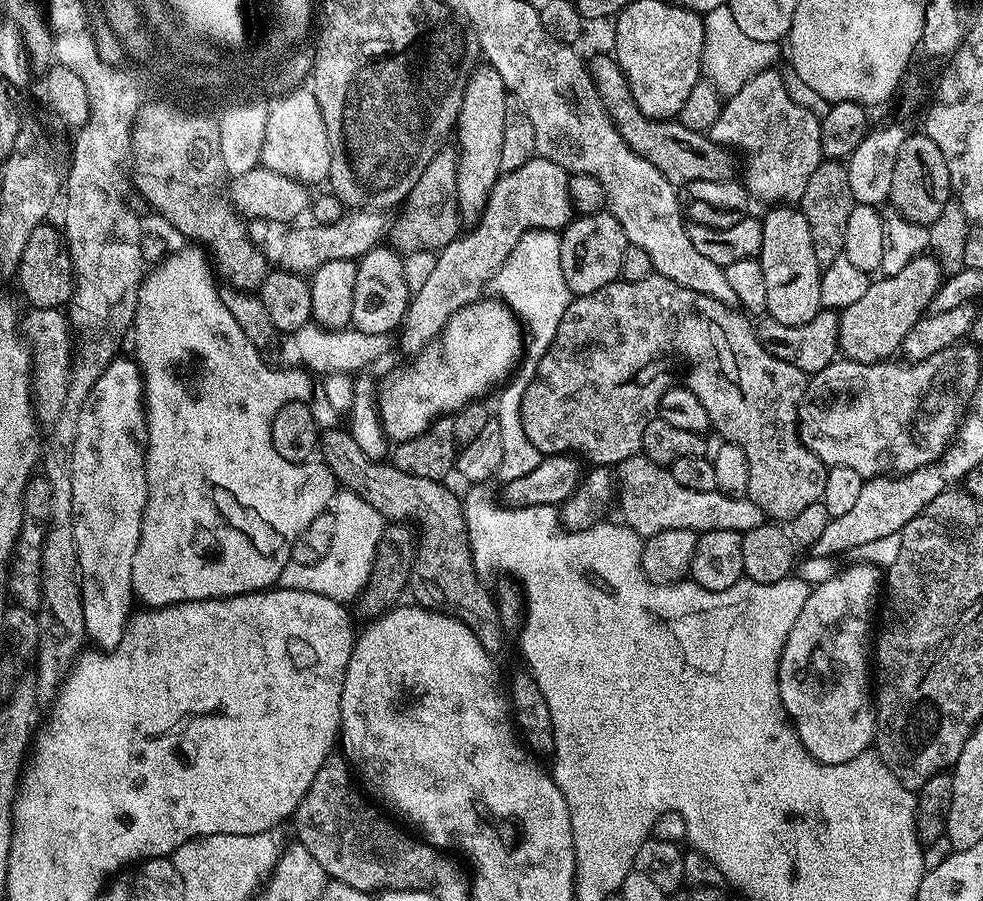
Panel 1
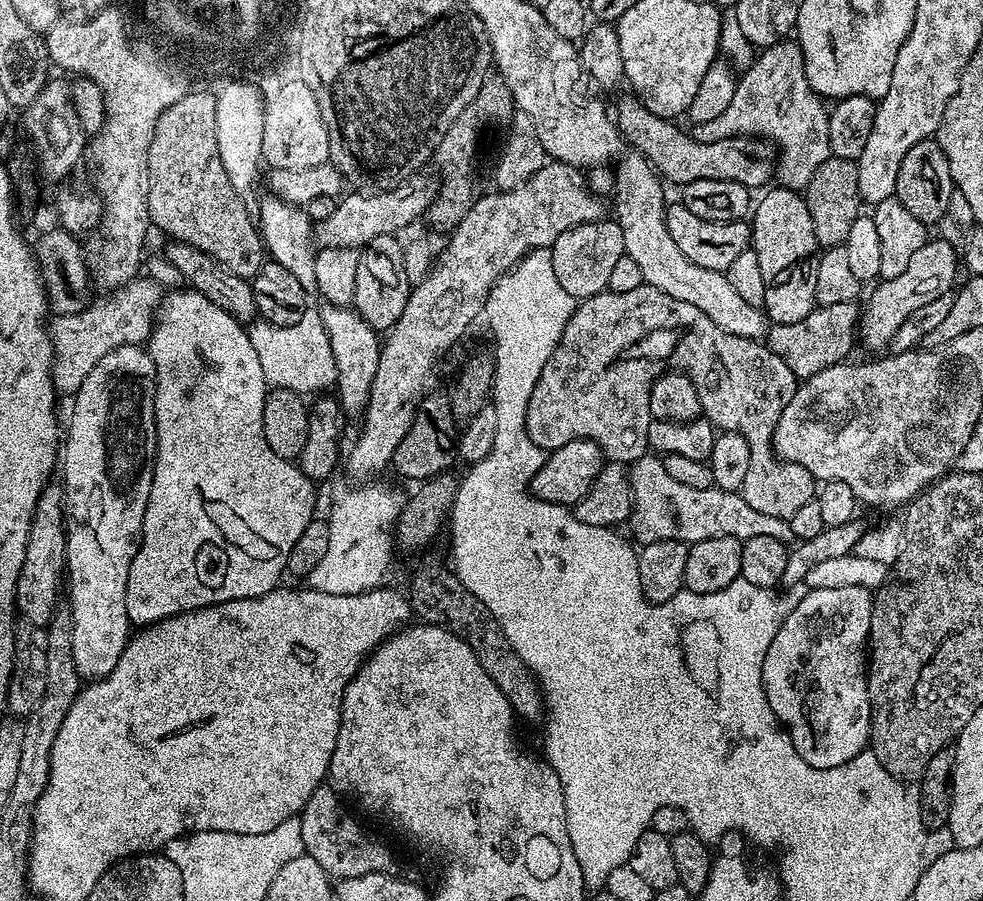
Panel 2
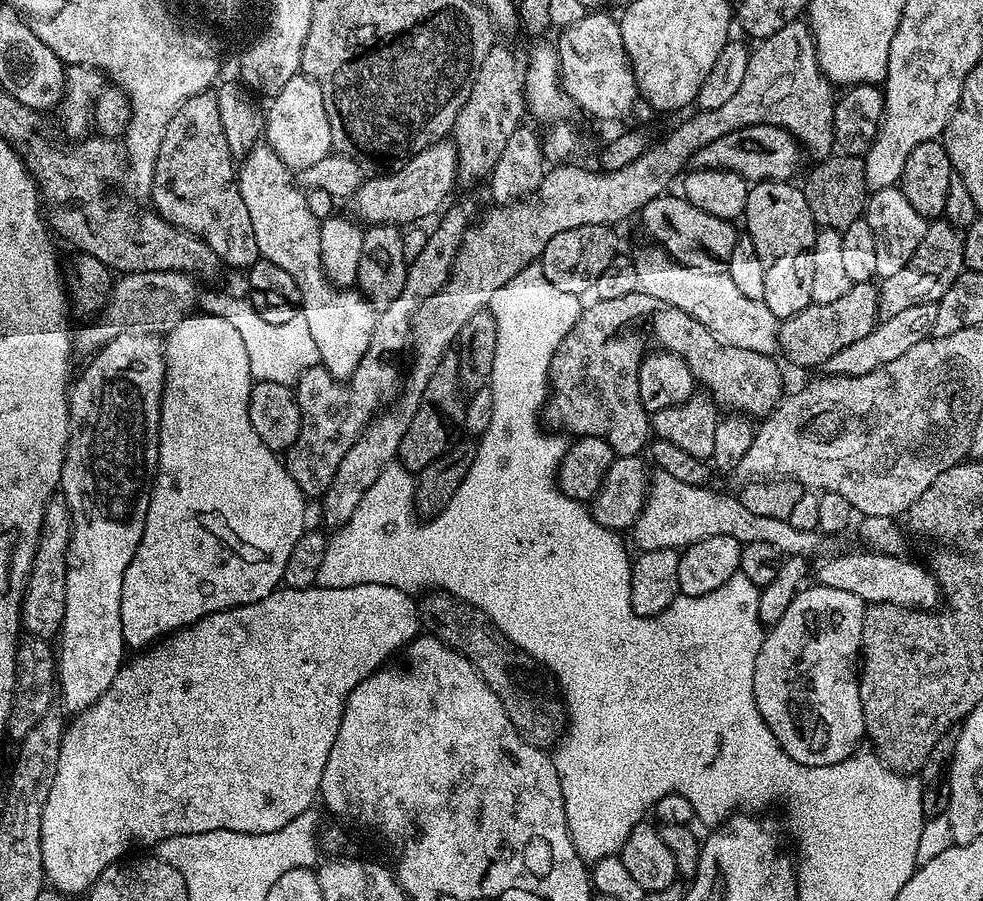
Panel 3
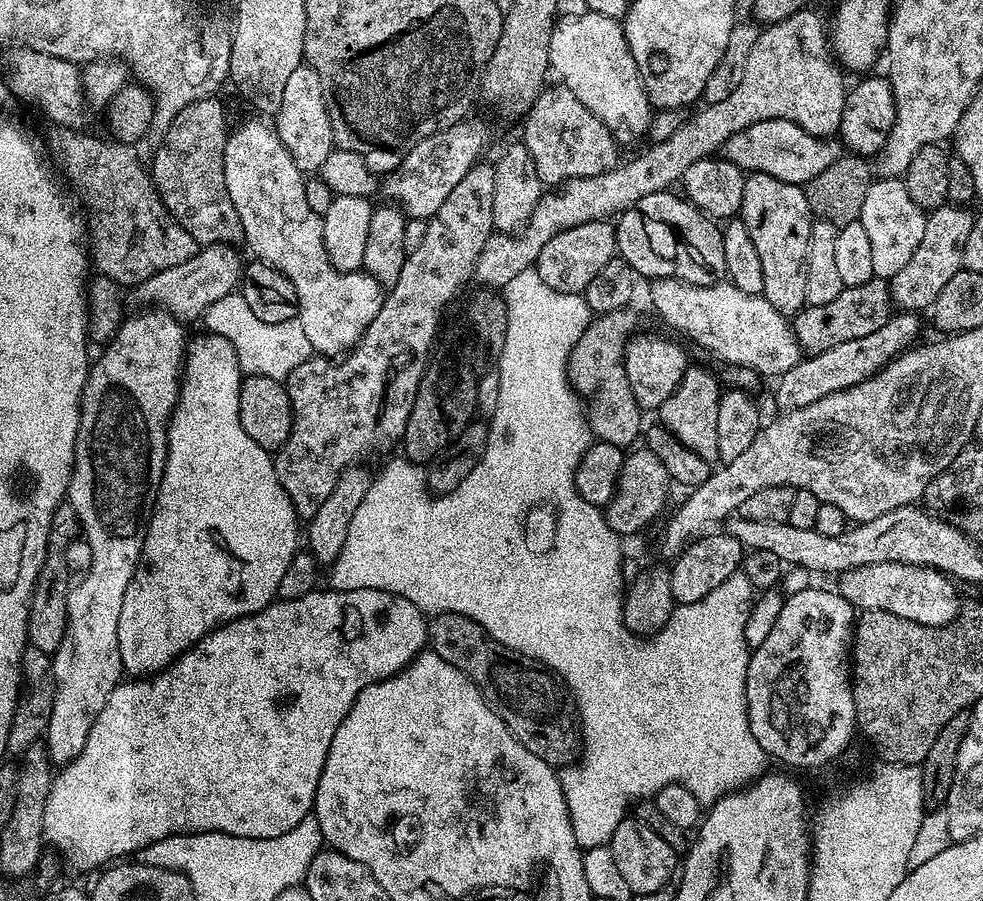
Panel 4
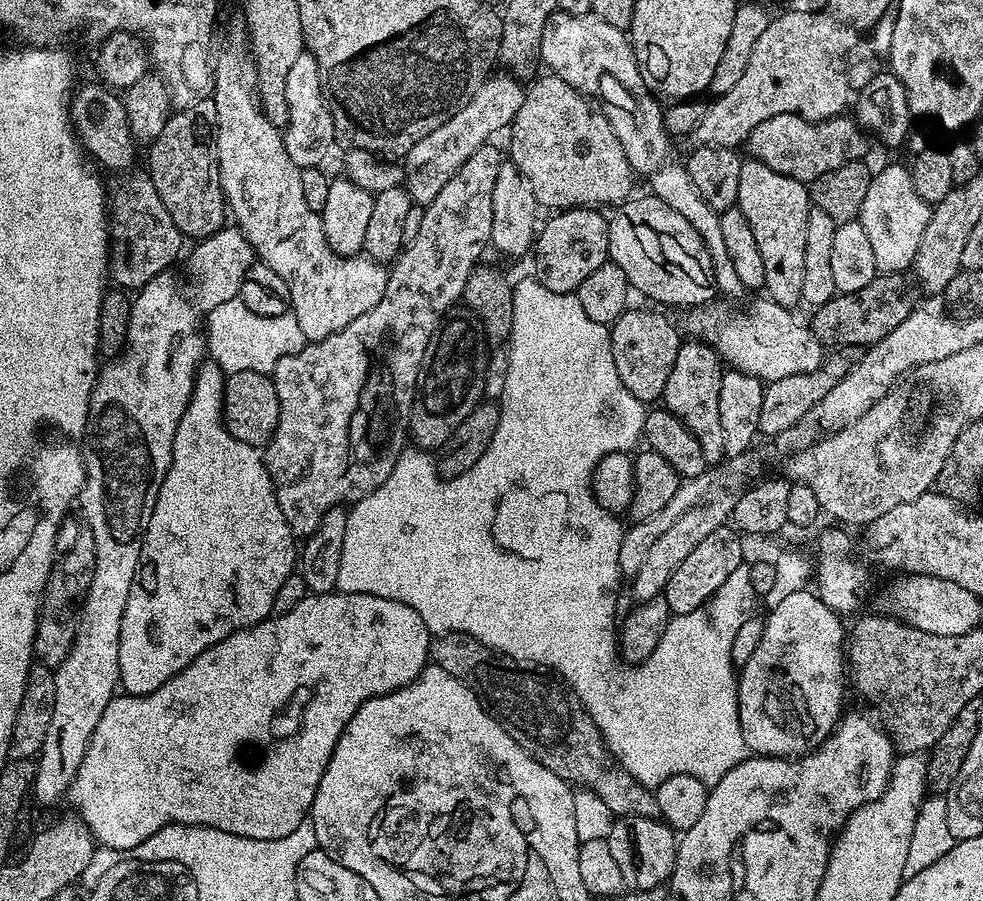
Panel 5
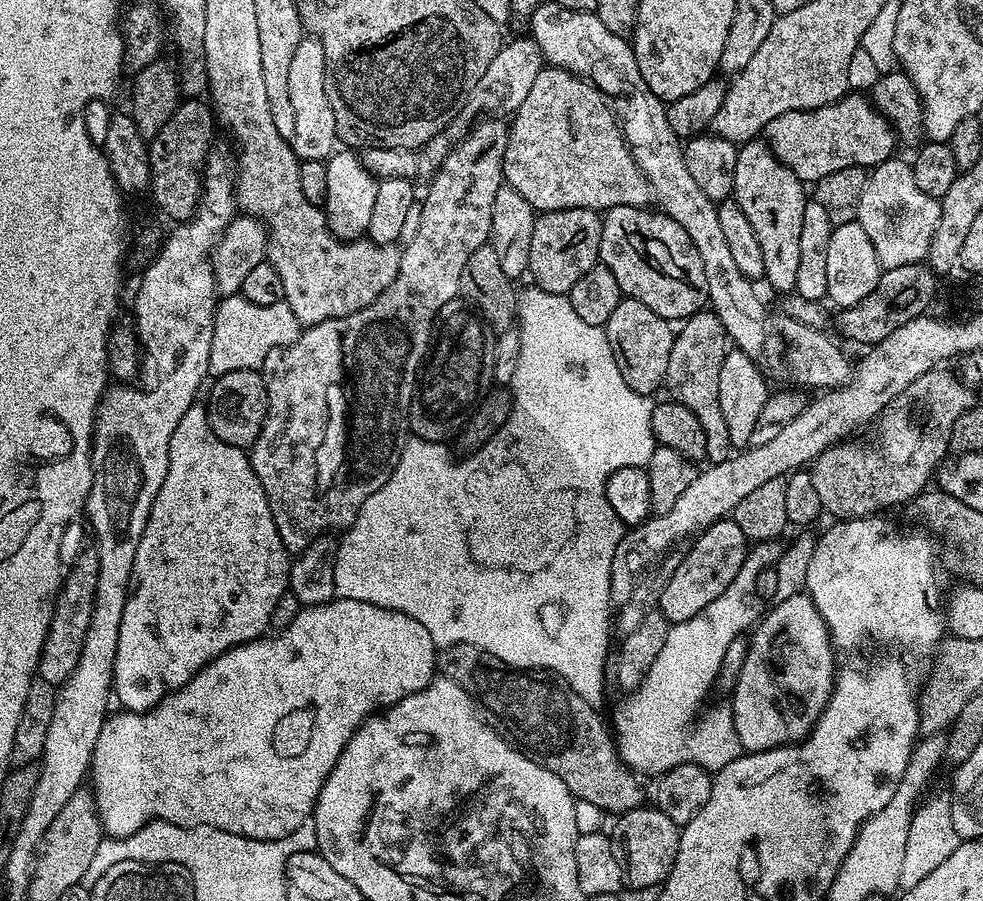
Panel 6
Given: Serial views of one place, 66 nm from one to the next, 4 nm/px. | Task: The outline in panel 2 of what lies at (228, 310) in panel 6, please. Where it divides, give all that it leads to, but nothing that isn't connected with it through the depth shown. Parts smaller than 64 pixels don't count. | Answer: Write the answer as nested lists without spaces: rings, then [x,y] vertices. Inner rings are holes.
[[[306,308],[294,326],[274,327],[268,321],[258,320],[249,327],[256,362],[262,366],[263,376],[271,387],[290,389],[306,396],[308,392],[331,389],[335,385],[337,363],[334,362],[323,315],[319,309],[316,311],[314,308]]]

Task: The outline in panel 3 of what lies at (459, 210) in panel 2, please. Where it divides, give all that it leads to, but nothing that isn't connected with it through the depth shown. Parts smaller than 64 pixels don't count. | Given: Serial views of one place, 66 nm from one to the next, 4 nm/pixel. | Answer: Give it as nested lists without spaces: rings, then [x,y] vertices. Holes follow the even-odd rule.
[[[503,42],[493,44],[482,66],[478,66],[472,78],[470,98],[466,100],[466,106],[458,110],[458,118],[450,133],[450,140],[456,145],[458,158],[456,179],[461,185],[468,184],[471,180],[487,181],[494,166],[498,166],[498,157],[502,155],[502,149],[506,147],[510,134],[514,134],[514,130],[518,130],[525,123],[525,67],[525,57],[520,57],[514,49],[507,48]]]

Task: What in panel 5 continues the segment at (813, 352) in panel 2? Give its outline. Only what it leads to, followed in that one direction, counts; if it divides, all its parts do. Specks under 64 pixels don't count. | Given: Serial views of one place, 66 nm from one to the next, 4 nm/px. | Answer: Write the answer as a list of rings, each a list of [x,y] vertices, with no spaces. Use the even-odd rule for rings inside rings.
[[[899,272],[877,274],[870,286],[862,286],[862,290],[851,294],[838,294],[830,302],[819,305],[810,319],[813,334],[821,344],[853,344],[863,349],[870,344],[877,344],[894,326],[906,322],[908,315],[914,311],[912,304],[913,285],[904,281],[905,277]]]

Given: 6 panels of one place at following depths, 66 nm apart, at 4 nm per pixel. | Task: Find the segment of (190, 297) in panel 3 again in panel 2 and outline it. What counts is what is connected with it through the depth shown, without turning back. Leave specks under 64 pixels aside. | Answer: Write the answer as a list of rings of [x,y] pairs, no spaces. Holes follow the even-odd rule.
[[[137,278],[126,286],[109,291],[99,300],[93,299],[84,311],[73,316],[53,315],[48,324],[48,336],[52,339],[52,378],[57,389],[75,390],[82,386],[86,374],[110,350],[123,344],[143,345],[152,334],[154,310],[162,299],[160,284],[156,280]]]

